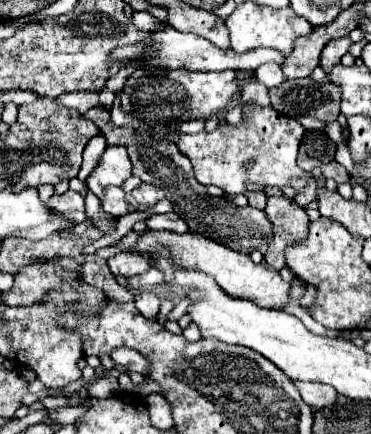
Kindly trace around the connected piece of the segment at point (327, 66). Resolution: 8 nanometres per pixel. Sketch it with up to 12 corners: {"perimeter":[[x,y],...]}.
{"perimeter":[[334,39],[322,51],[320,67],[328,73],[340,63],[352,41]]}

